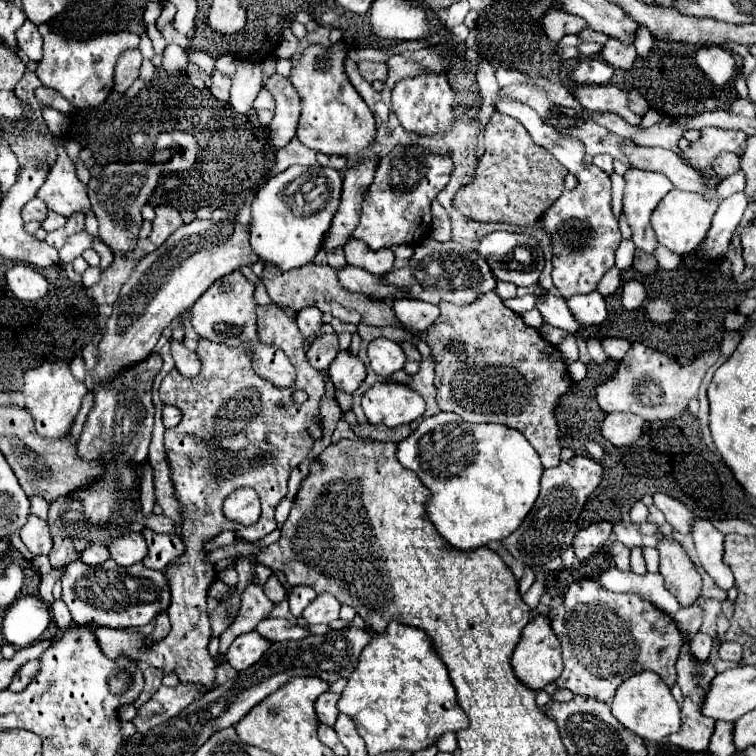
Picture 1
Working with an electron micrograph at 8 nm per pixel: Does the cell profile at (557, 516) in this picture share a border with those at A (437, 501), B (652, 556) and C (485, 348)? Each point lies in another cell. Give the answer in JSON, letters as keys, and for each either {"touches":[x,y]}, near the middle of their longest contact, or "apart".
{"A":{"touches":[530,509]},"B":"apart","C":{"touches":[552,467]}}

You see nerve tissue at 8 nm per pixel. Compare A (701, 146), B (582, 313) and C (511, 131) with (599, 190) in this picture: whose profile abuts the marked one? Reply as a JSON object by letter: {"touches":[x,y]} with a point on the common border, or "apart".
{"A":"apart","B":{"touches":[580,293]},"C":{"touches":[533,138]}}

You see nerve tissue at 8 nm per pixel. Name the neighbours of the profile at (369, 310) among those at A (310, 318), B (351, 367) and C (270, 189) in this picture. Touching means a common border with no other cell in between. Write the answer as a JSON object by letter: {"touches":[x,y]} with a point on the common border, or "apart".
{"A":{"touches":[311,306]},"B":"apart","C":{"touches":[288,269]}}

